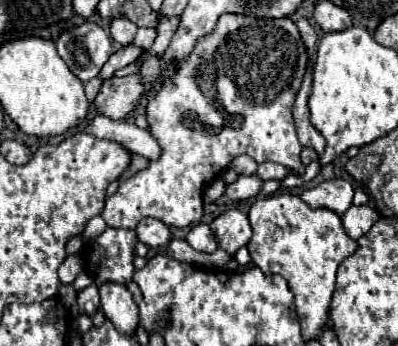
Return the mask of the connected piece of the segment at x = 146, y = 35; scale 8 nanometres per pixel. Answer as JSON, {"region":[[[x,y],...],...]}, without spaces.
{"region":[[[138,29],[138,33],[136,33],[136,37],[134,37],[134,43],[132,43],[132,45],[146,49],[146,47],[150,47],[150,45],[152,45],[152,41],[156,39],[156,35],[158,35],[158,31],[156,31],[156,29]]]}

